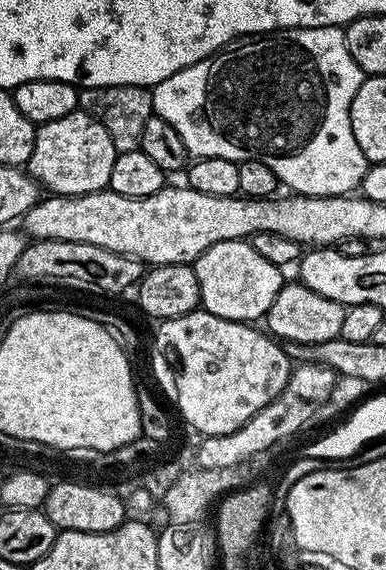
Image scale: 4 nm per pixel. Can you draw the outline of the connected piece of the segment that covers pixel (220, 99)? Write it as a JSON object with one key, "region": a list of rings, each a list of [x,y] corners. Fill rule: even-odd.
{"region":[[[339,26],[280,29],[277,33],[237,38],[225,49],[153,86],[154,116],[176,127],[191,158],[215,157],[240,162],[278,153],[278,157],[270,155],[265,160],[291,194],[345,197],[361,186],[368,168],[364,151],[360,151],[356,135],[352,135],[350,118],[352,99],[360,91],[363,80],[362,68],[348,55],[346,35]]]}

